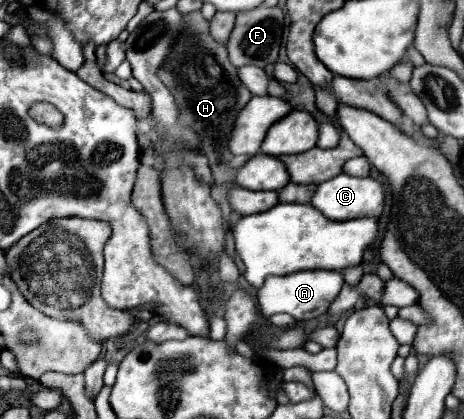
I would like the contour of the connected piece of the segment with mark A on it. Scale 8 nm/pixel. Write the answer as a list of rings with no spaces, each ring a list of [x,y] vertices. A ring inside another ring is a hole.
[[[302,270],[288,276],[270,276],[258,290],[258,304],[266,318],[284,312],[296,320],[312,320],[326,314],[326,310],[342,290],[342,286],[344,286],[342,274],[330,270]]]

